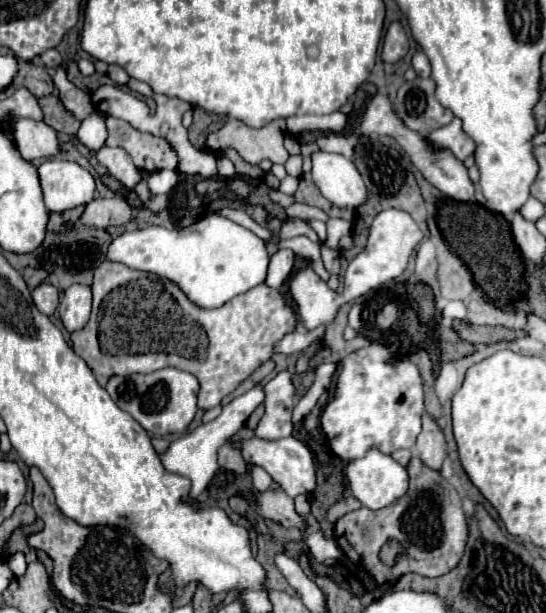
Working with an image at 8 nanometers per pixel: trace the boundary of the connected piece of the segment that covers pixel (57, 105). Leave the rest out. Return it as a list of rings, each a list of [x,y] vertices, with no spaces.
[[[48,94],[48,96],[40,98],[38,104],[44,110],[44,122],[48,126],[52,126],[54,130],[64,132],[64,134],[76,134],[78,132],[80,122],[70,112],[64,110],[64,106],[56,94]]]

